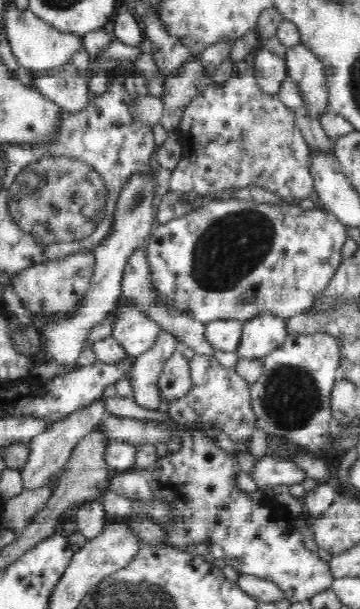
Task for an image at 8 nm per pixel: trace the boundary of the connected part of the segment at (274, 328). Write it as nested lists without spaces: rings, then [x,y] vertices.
[[[261,315],[243,323],[241,335],[241,357],[267,357],[283,345],[289,336],[286,331],[285,319],[276,319],[269,315]]]

